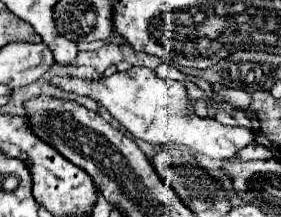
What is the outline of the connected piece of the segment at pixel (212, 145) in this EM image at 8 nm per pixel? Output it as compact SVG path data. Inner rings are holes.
M130 67L126 72L116 72L112 77L100 79L78 79L78 77L52 77L50 83L68 93L90 97L104 105L110 115L124 125L134 137L144 139L152 145L180 145L194 153L202 153L210 159L230 161L236 153L254 141L252 131L244 127L226 127L216 119L200 119L198 115L186 115L192 107L188 91L178 81L160 79L152 69Z

